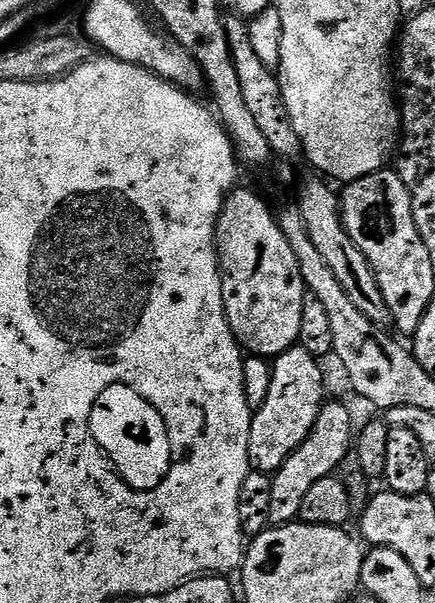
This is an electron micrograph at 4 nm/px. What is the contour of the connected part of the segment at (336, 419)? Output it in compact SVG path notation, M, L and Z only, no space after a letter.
M325 401L318 412L318 420L314 420L314 428L306 436L306 440L293 454L281 464L280 469L271 475L272 491L270 492L270 523L282 526L299 519L302 500L306 492L310 492L318 480L333 477L336 470L344 462L344 457L354 446L352 432L352 414L340 402Z

